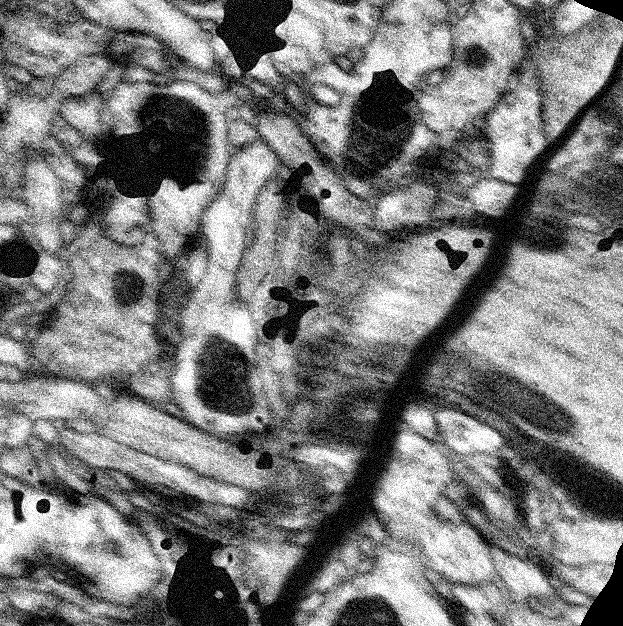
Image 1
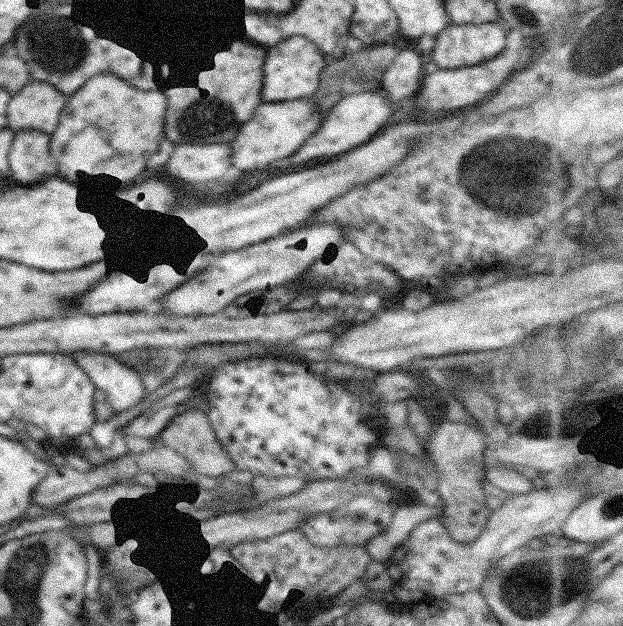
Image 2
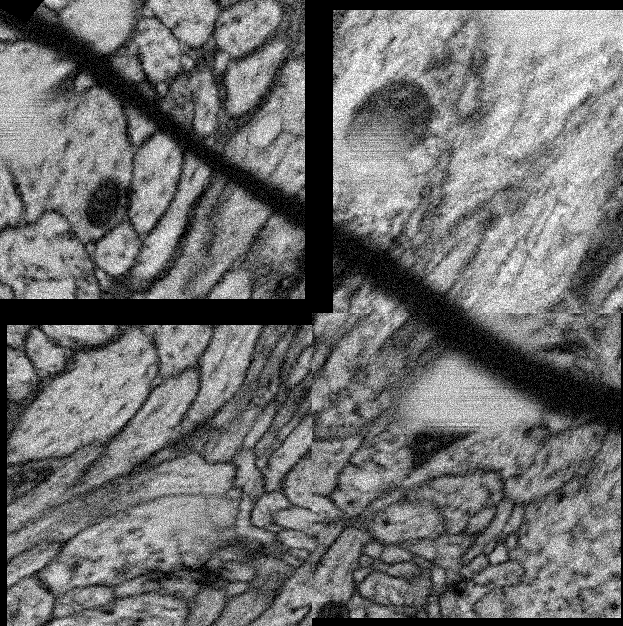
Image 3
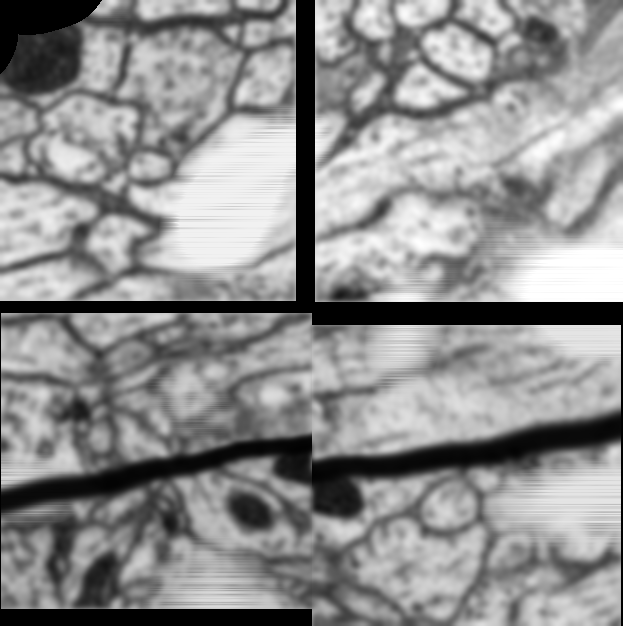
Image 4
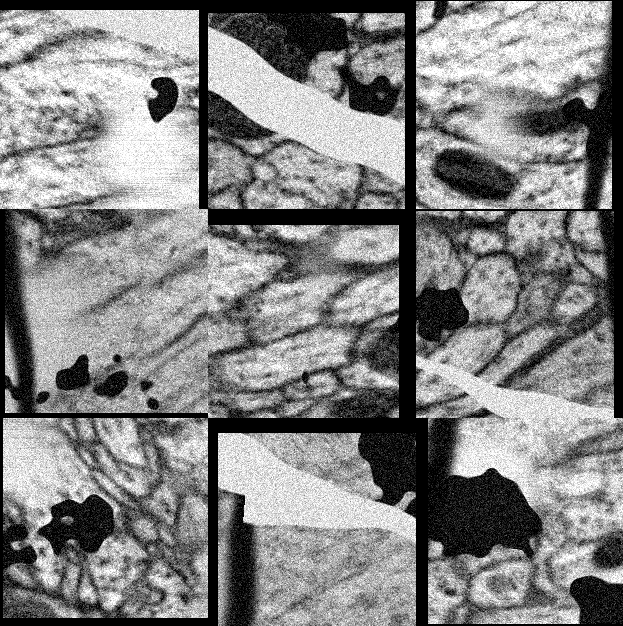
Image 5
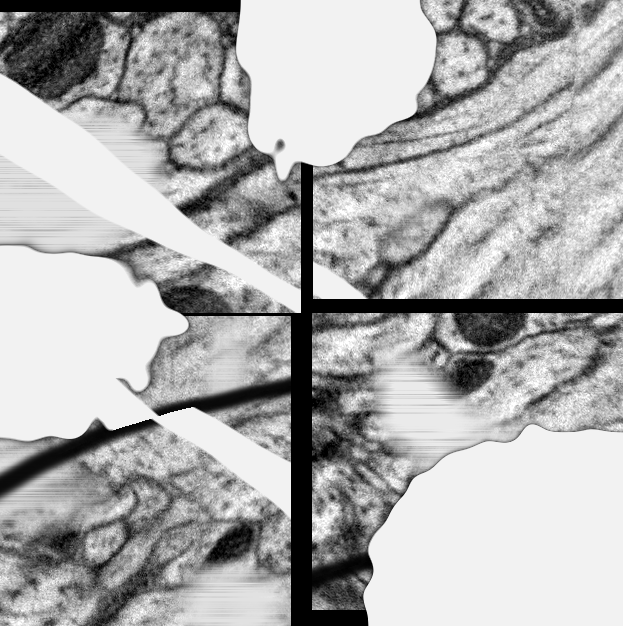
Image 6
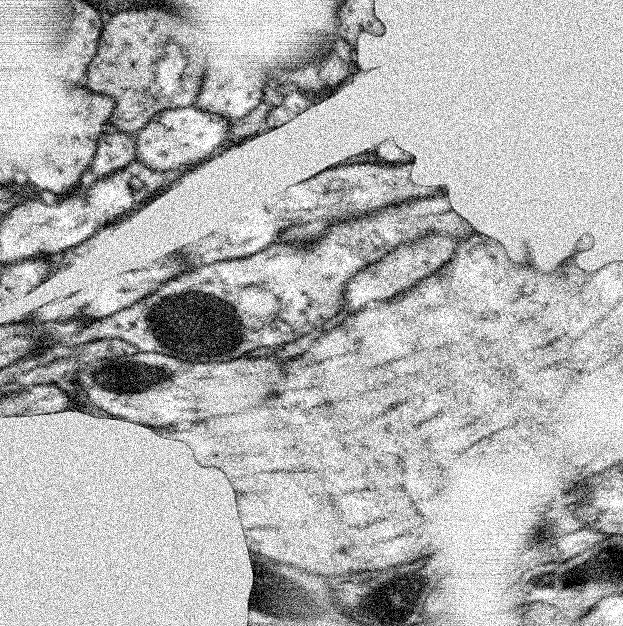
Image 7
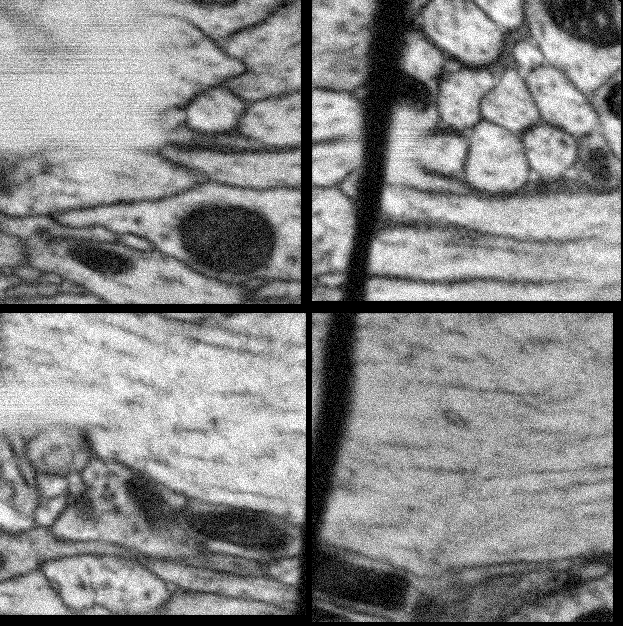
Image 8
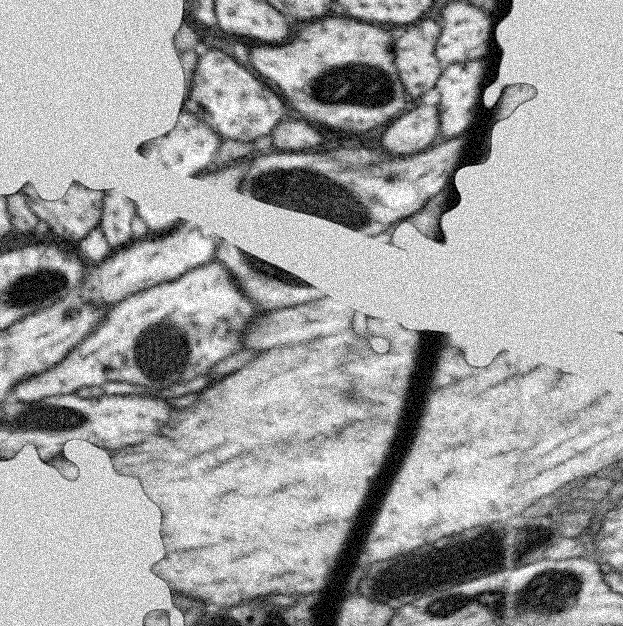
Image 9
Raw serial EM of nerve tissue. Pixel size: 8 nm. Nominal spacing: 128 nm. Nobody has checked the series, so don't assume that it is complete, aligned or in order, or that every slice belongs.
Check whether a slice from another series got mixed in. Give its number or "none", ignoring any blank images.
1

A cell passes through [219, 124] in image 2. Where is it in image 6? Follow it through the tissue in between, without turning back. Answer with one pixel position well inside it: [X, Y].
[174, 63]

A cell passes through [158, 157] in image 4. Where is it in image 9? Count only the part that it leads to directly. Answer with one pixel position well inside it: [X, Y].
[119, 207]

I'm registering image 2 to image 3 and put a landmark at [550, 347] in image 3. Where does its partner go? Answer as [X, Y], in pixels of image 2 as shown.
[524, 471]

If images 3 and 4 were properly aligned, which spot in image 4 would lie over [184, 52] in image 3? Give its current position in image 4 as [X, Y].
[393, 22]

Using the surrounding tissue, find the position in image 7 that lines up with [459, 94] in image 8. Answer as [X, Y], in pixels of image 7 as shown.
[355, 23]

